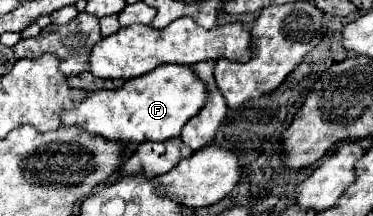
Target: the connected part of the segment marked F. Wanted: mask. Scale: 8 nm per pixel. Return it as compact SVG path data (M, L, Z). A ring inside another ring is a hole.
M161 64L161 68L153 68L153 72L147 72L145 76L127 80L121 88L97 90L81 102L65 102L61 122L63 126L79 126L111 142L165 142L179 136L181 128L199 114L205 100L207 88L191 66Z

